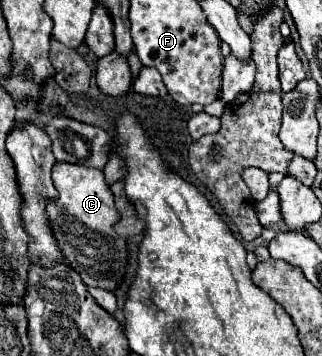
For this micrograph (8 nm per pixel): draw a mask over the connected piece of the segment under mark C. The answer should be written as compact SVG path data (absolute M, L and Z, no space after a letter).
M56 163L52 177L58 199L48 201L46 215L58 249L88 287L114 291L126 271L126 239L112 233L112 225L118 221L118 211L114 207L114 195L104 181L104 173L82 165Z

